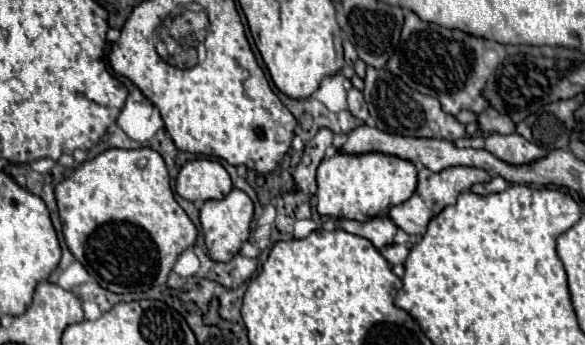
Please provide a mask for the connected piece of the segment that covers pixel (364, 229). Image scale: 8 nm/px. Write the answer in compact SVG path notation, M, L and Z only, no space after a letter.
M378 216L378 218L370 218L366 222L358 222L358 220L346 220L346 218L336 218L336 226L342 230L348 230L350 234L358 234L368 238L376 248L384 248L388 244L392 244L392 238L396 234L396 226L390 220L390 216Z

